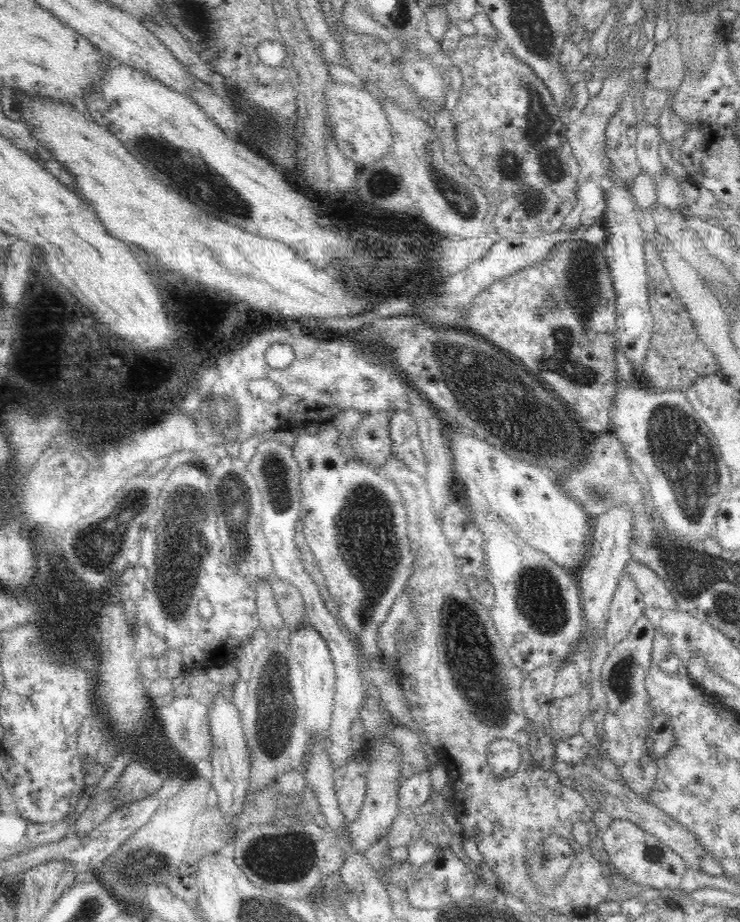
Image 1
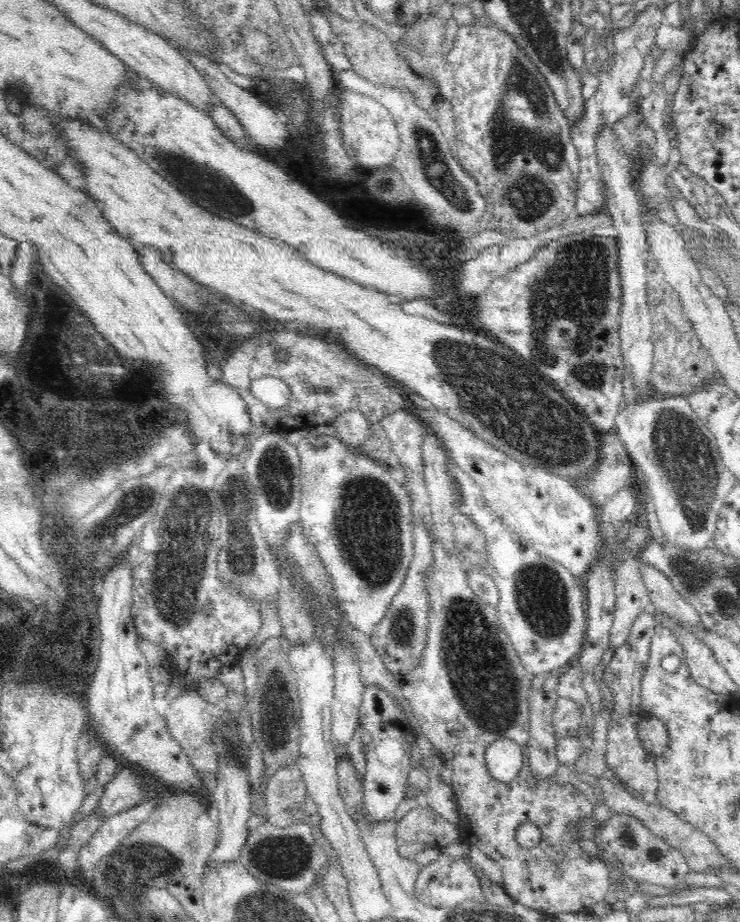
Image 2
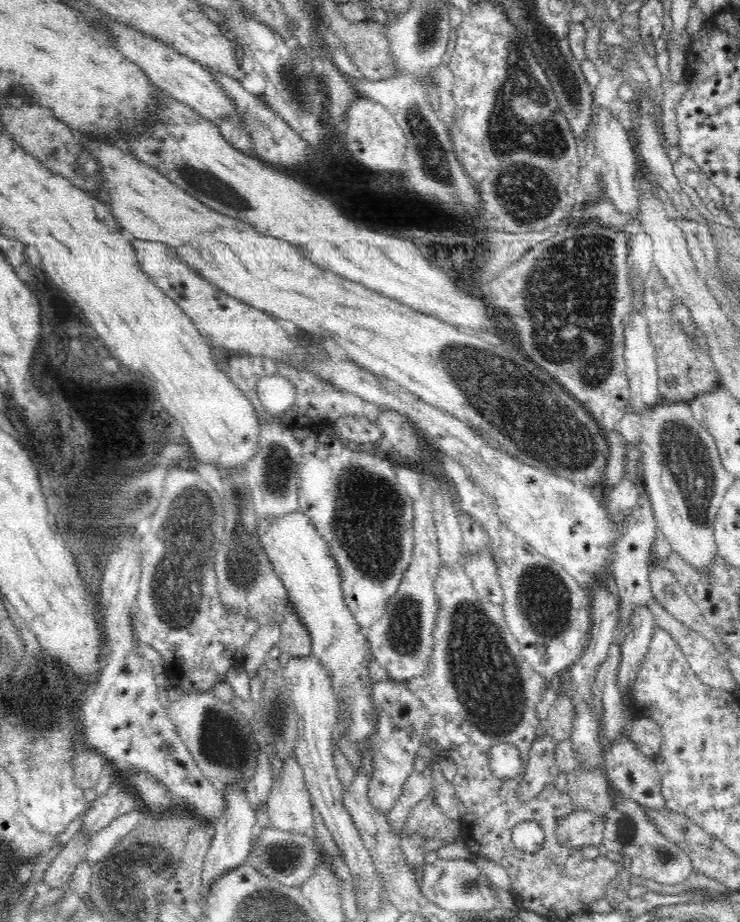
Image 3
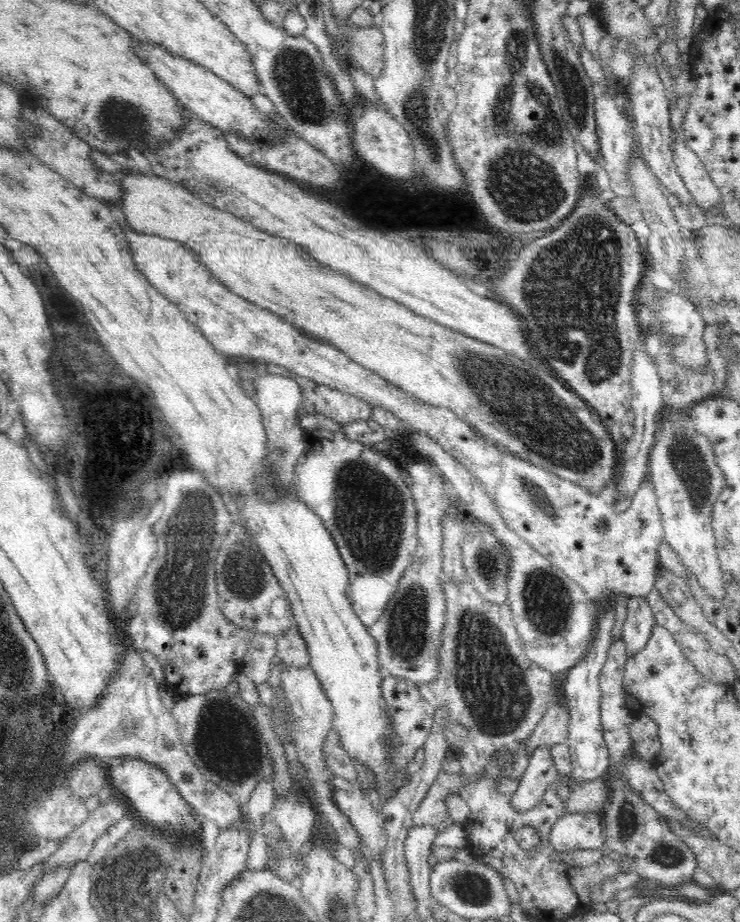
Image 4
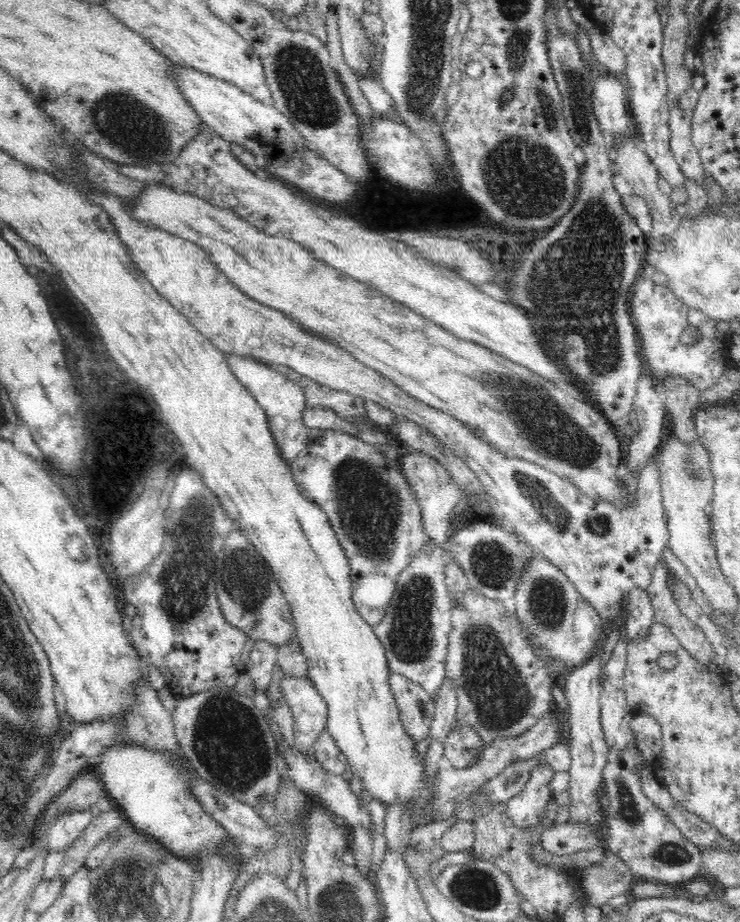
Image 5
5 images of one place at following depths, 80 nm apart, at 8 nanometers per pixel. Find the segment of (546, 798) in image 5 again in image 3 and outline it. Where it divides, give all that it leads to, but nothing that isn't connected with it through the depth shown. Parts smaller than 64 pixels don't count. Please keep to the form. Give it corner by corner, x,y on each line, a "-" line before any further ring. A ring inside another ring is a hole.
548,733
535,737
529,750
524,778
518,786
518,798
524,801
534,799
546,785
554,784
561,772
556,762
556,743

